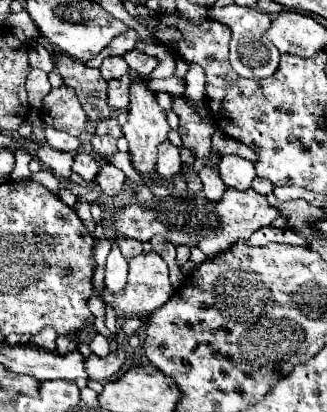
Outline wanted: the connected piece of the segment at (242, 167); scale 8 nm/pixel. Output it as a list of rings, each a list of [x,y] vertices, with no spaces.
[[[228,154],[220,162],[220,176],[228,188],[246,190],[250,188],[254,180],[254,164],[246,158],[238,158],[234,154]]]

